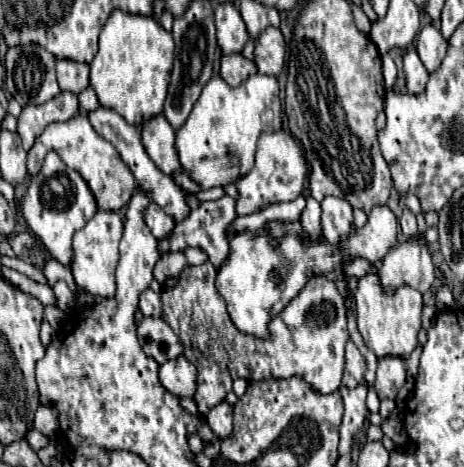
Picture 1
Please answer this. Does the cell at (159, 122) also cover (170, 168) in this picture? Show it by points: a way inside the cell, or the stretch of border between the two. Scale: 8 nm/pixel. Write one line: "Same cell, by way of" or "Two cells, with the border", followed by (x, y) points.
Same cell, by way of (167, 145)

